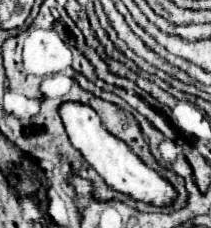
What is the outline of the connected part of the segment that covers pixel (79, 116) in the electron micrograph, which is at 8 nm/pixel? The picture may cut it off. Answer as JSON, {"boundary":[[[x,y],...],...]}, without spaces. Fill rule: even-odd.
{"boundary":[[[63,103],[59,113],[61,113],[63,125],[67,129],[67,135],[69,135],[71,143],[73,143],[73,147],[81,151],[85,161],[103,177],[103,181],[107,183],[109,189],[125,193],[133,201],[143,201],[143,203],[149,203],[149,205],[155,205],[155,207],[167,207],[167,205],[175,203],[177,191],[173,189],[173,185],[167,179],[163,179],[157,171],[147,167],[129,149],[129,145],[125,141],[111,135],[103,127],[99,115],[91,107],[83,105],[83,103]]]}

